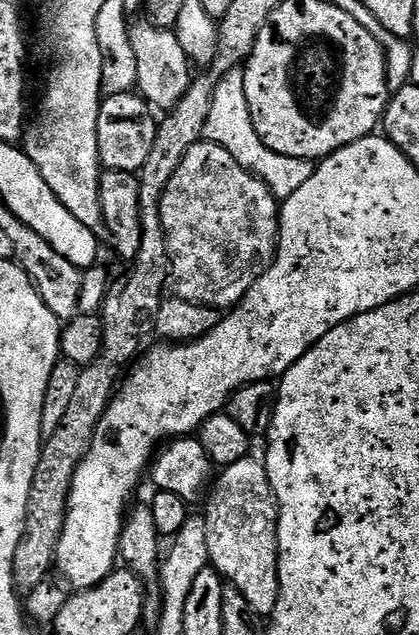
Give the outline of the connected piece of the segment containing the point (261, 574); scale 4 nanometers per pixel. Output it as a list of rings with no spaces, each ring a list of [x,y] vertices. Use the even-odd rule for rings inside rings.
[[[250,457],[224,468],[216,476],[203,509],[210,564],[228,586],[243,593],[255,614],[272,616],[279,601],[277,499],[273,496],[264,462]]]

